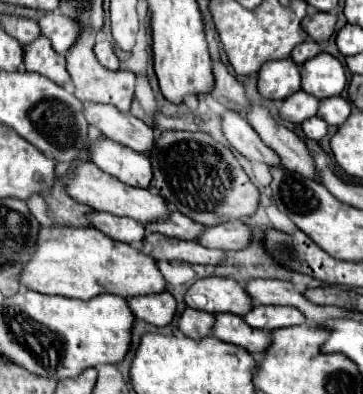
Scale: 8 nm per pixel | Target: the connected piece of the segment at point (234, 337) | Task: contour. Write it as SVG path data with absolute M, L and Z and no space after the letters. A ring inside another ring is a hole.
M225 313L225 315L215 315L215 319L217 321L213 335L217 339L233 345L241 345L255 357L261 357L263 351L271 345L271 335L267 335L267 331L247 325L245 319L239 315Z

